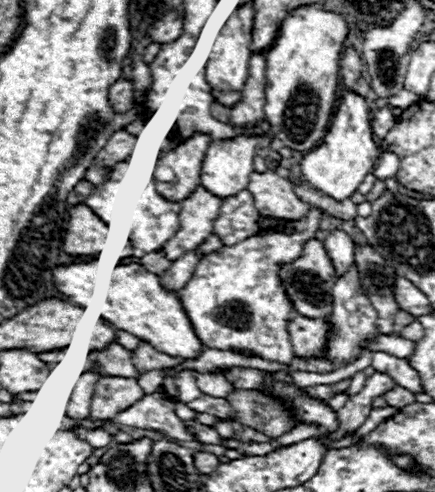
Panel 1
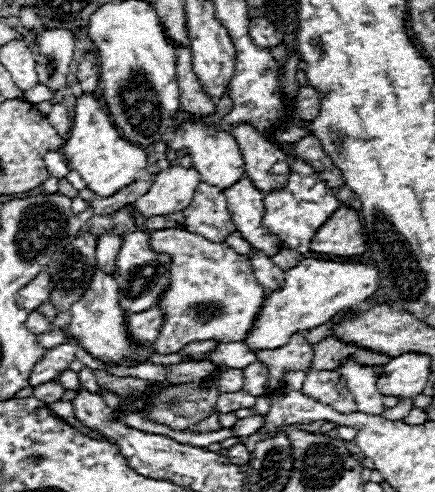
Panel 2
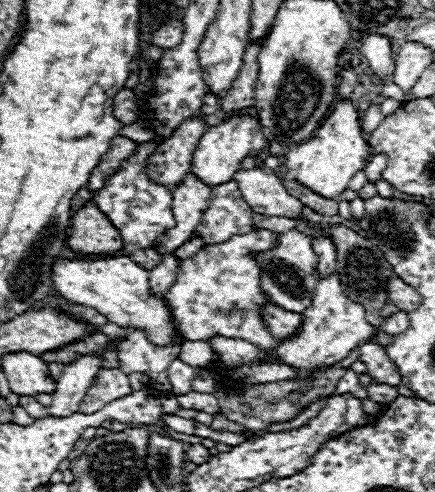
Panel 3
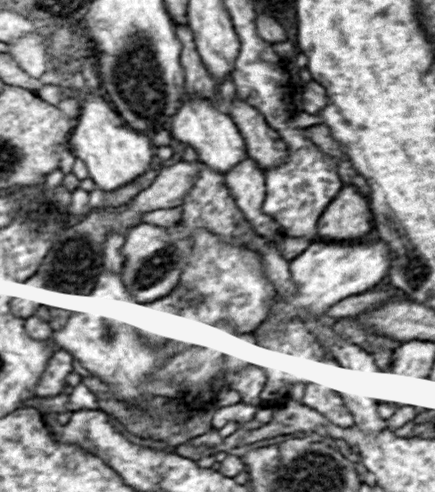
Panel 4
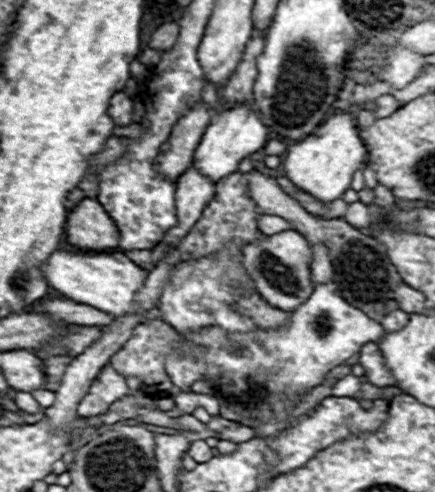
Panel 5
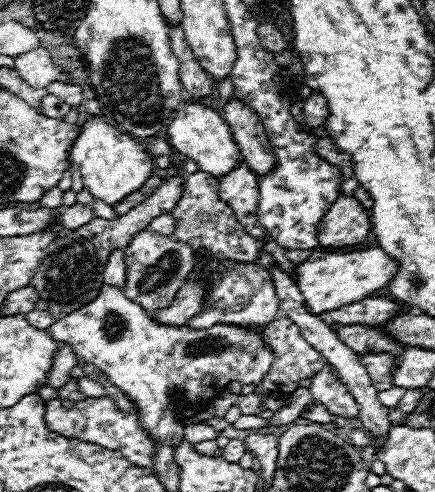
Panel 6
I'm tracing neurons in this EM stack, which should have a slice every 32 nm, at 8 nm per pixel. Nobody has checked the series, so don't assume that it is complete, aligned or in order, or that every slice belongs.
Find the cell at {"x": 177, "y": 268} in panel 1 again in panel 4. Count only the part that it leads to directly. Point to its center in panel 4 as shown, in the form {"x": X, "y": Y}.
{"x": 275, "y": 267}

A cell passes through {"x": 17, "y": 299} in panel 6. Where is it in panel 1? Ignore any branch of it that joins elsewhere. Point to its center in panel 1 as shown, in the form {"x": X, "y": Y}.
{"x": 411, "y": 299}

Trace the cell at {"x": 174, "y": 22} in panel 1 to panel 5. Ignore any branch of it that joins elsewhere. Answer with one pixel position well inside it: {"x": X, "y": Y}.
{"x": 166, "y": 37}

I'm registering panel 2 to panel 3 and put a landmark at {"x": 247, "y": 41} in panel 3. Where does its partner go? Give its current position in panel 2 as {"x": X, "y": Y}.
{"x": 187, "y": 41}

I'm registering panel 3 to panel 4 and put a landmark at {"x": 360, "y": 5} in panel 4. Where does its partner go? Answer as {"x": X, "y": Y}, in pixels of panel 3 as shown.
{"x": 76, "y": 13}

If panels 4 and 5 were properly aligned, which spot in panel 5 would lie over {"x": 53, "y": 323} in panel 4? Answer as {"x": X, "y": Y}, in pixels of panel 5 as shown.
{"x": 379, "y": 317}

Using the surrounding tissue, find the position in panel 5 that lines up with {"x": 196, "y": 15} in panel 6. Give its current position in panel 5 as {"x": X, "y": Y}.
{"x": 238, "y": 15}

